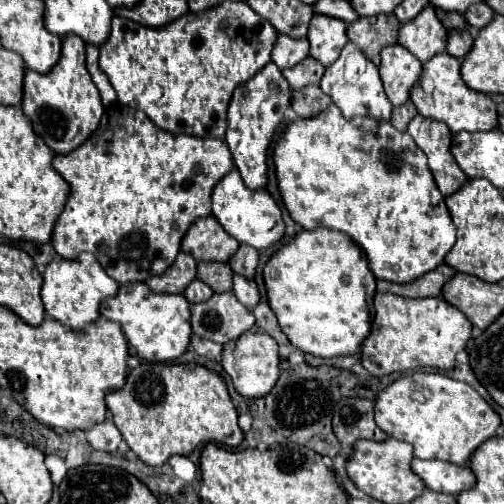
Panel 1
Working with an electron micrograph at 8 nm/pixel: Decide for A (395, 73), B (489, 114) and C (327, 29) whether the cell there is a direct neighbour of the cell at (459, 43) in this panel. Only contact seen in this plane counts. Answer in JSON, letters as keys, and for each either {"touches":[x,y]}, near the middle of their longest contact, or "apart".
{"A":"apart","B":{"touches":[453,56]},"C":"apart"}

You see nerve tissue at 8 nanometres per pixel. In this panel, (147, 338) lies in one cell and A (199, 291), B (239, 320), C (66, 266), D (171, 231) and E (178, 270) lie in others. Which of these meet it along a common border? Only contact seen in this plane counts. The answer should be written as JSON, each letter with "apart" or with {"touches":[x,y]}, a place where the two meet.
{"A":{"touches":[186,299]},"B":{"touches":[190,320]},"C":{"touches":[107,298]},"D":{"touches":[133,282]},"E":{"touches":[161,292]}}

